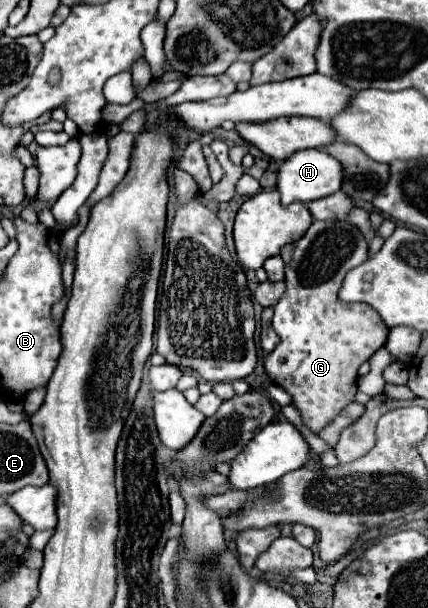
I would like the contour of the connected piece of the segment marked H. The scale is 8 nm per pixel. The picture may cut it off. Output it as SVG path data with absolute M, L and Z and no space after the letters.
M302 149L290 155L276 173L276 191L280 193L282 205L290 203L310 203L314 199L322 199L326 195L332 195L340 189L342 183L342 165L330 157L328 153L322 153L318 149Z

